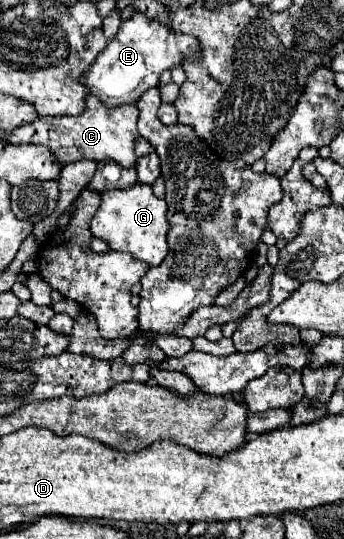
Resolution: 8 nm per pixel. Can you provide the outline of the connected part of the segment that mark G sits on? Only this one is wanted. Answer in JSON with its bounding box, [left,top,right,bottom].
[90,182,170,266]

